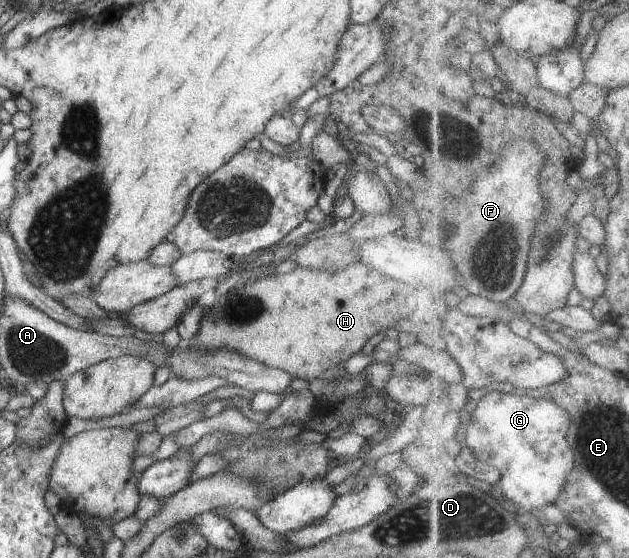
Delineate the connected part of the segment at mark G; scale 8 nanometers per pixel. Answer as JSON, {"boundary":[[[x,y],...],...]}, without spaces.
{"boundary":[[[492,390],[483,396],[468,419],[468,443],[472,451],[481,461],[502,471],[502,490],[514,507],[538,514],[544,507],[555,505],[560,500],[564,489],[567,489],[572,471],[576,469],[576,451],[568,441],[568,433],[572,427],[572,415],[568,413],[568,409],[564,409],[556,401]]]}

